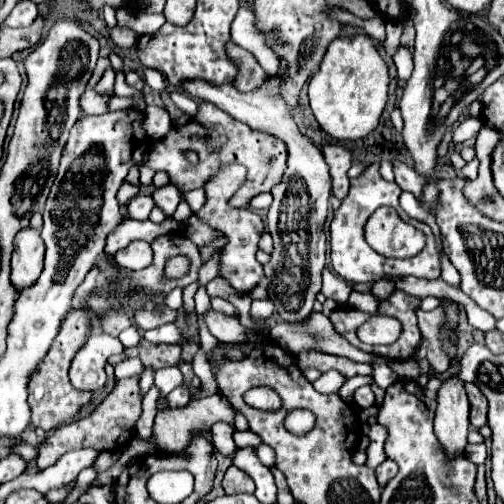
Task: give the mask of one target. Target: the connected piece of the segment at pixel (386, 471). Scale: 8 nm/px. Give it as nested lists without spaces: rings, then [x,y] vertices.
[[[384,460],[378,468],[376,468],[376,476],[378,476],[378,482],[380,486],[386,486],[398,472],[398,464],[394,464],[392,460]]]

